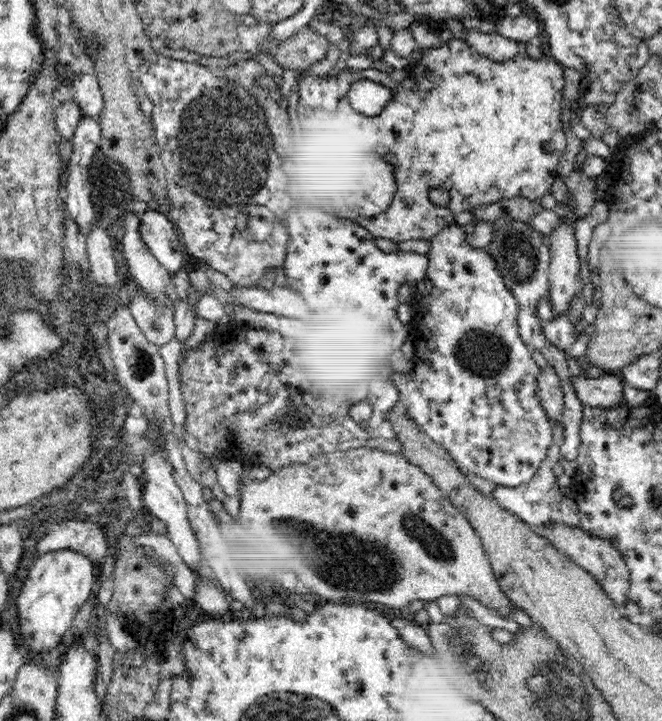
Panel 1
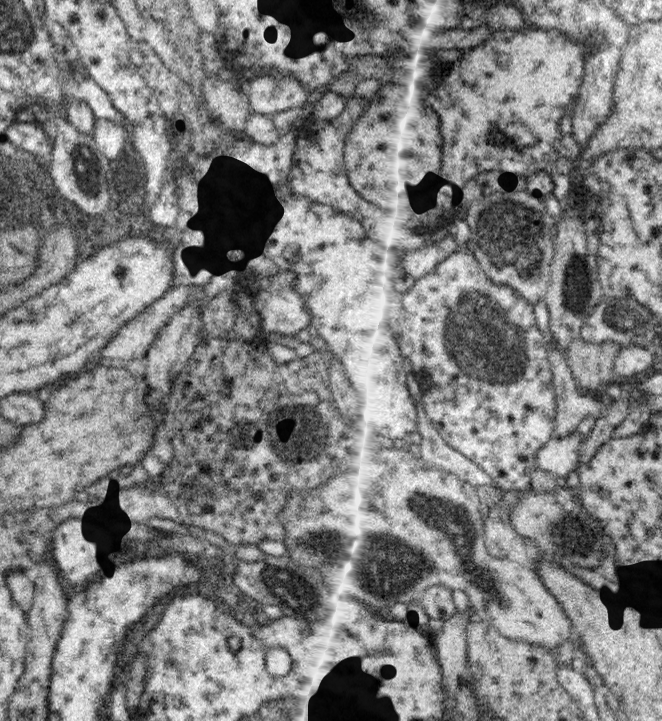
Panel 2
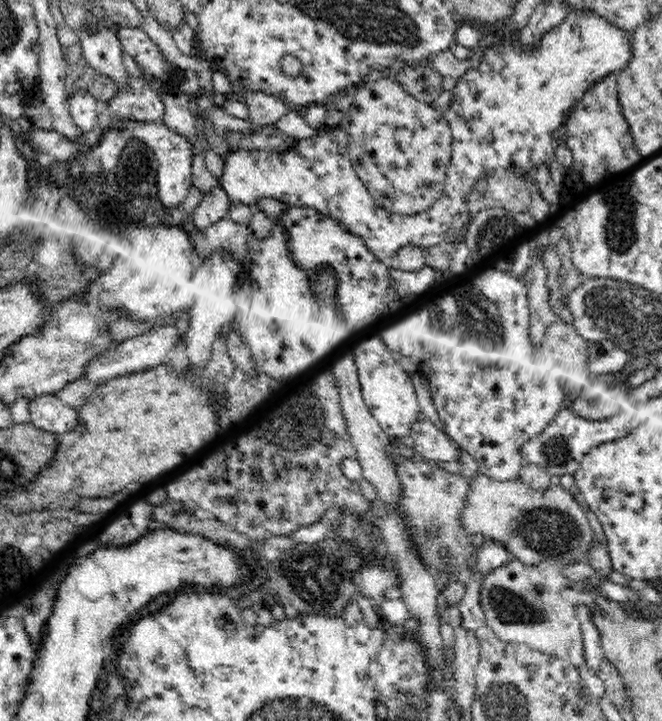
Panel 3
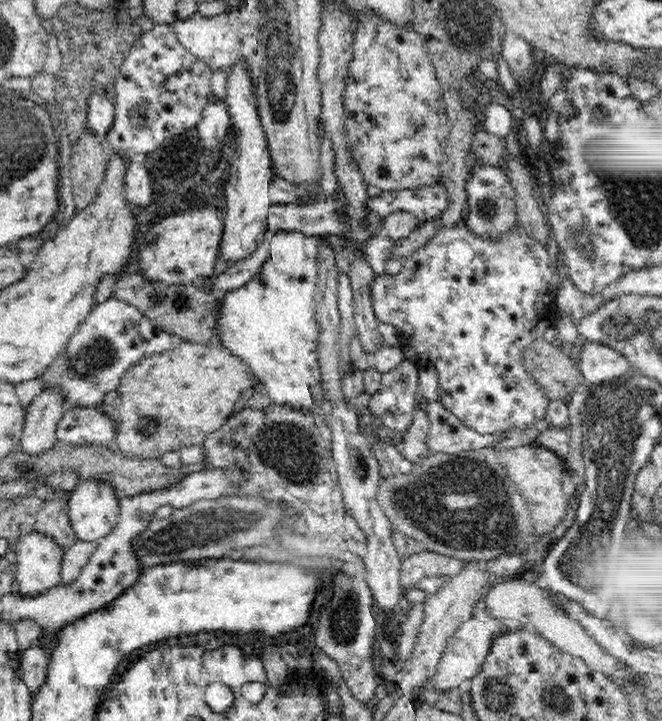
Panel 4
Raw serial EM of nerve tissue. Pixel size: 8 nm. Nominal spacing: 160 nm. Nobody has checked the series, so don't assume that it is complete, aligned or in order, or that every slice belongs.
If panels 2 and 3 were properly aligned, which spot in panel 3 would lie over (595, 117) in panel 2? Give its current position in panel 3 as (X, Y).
(594, 131)

